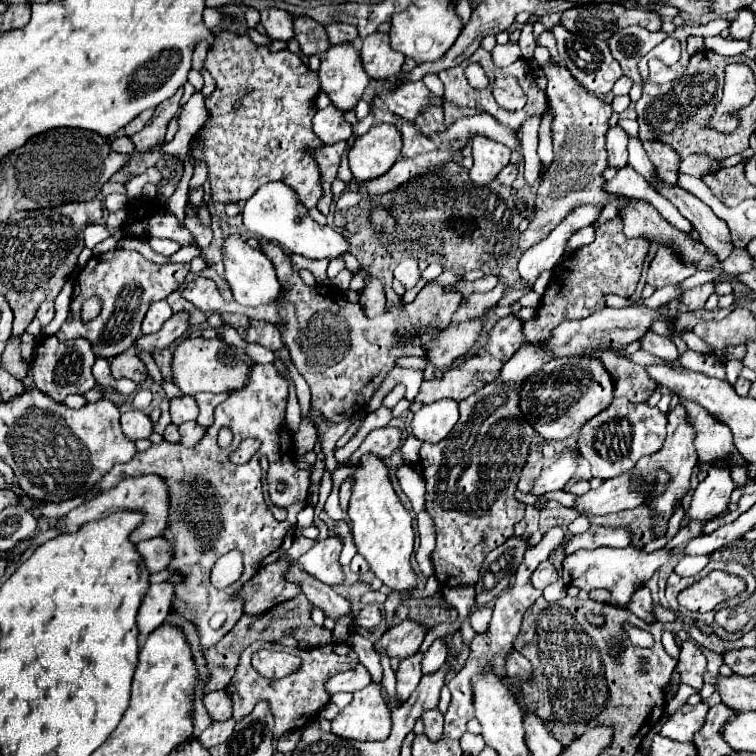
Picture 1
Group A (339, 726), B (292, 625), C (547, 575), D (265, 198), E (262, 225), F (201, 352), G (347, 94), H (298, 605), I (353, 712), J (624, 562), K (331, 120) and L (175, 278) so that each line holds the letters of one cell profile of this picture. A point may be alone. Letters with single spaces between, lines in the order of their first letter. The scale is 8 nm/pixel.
A I
B H
C
D E
F
G
J
K
L

